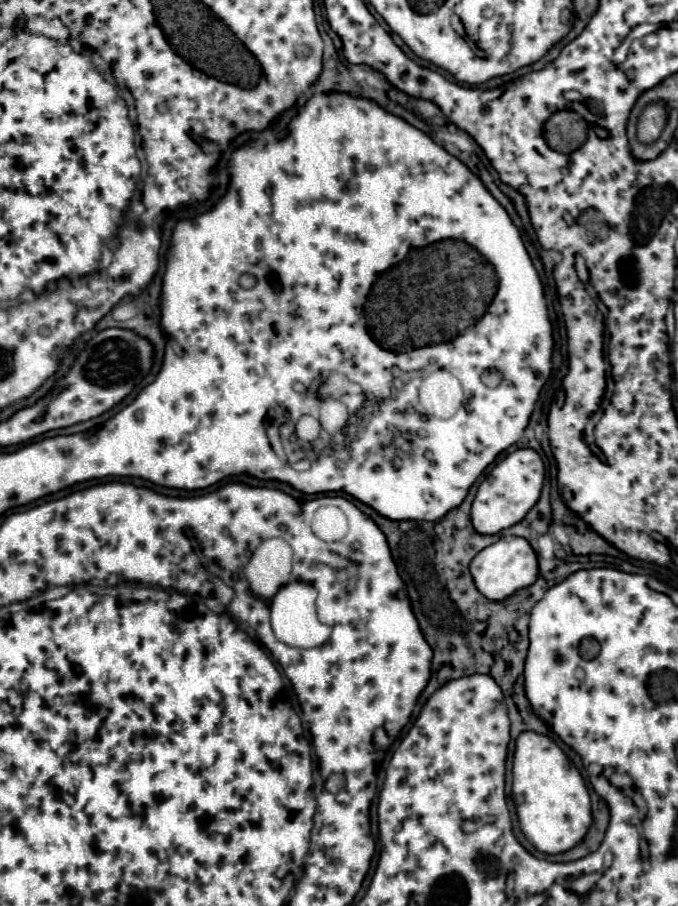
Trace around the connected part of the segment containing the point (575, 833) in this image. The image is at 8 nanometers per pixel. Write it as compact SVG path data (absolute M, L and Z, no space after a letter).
M523 731L517 737L517 749L513 754L512 798L517 805L521 831L539 851L549 855L569 851L581 843L593 823L589 791L581 773L553 739L535 731Z

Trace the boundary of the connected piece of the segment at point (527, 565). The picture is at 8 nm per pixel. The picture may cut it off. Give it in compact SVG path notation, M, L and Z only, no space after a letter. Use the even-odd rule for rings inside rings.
M501 537L497 543L479 551L471 561L475 587L491 601L503 601L515 591L529 587L537 579L537 573L537 555L523 537Z

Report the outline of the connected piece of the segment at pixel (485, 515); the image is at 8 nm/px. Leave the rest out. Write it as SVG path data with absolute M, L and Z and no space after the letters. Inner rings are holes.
M517 449L509 453L501 463L493 467L487 479L479 485L473 507L471 523L481 535L495 535L515 523L519 523L527 511L537 503L545 481L545 467L541 457L533 449Z

